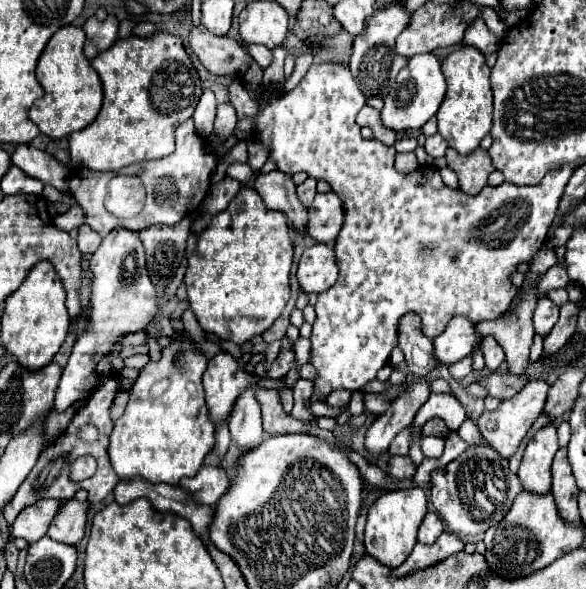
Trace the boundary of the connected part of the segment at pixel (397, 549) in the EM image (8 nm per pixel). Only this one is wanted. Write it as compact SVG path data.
M403 488L385 492L377 502L369 506L365 524L365 552L377 558L381 564L397 568L411 554L417 544L417 530L427 514L427 498L421 488Z

